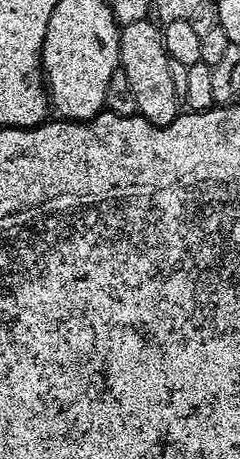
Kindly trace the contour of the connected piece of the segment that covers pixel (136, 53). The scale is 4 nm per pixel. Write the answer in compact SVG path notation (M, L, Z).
M152 20L121 26L119 59L119 68L123 75L127 75L127 80L131 83L131 92L135 95L137 113L146 117L152 125L170 125L182 112L183 101L175 95L171 61L163 43L161 29Z

